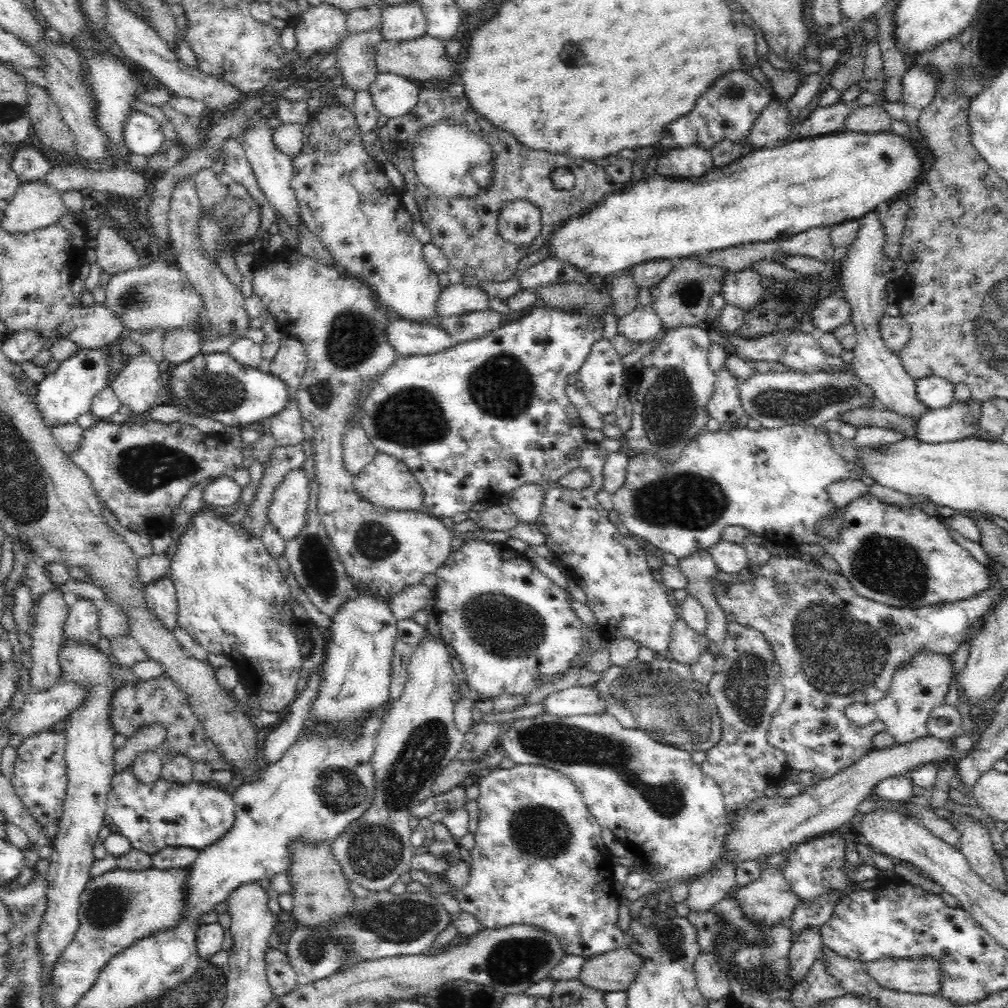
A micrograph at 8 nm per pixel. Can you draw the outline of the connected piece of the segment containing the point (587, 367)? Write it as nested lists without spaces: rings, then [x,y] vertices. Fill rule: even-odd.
[[[600,338],[592,343],[576,376],[582,381],[588,404],[602,417],[616,410],[626,385],[626,373],[621,356],[609,339]]]

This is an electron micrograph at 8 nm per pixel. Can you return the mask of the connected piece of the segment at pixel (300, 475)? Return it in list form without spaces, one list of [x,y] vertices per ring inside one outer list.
[[[302,468],[290,471],[274,490],[267,519],[286,543],[295,540],[305,528],[309,491],[309,479]]]

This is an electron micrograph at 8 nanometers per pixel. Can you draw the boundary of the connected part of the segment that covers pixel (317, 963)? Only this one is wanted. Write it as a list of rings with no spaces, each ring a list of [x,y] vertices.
[[[388,890],[369,891],[367,897],[354,895],[351,900],[351,909],[345,915],[332,917],[321,925],[296,924],[289,934],[287,958],[297,975],[297,985],[304,986],[342,971],[345,963],[351,959],[370,961],[392,956],[425,955],[425,951],[429,950],[436,941],[436,937],[448,928],[450,915],[437,899],[424,890],[417,893],[406,891],[400,895],[392,894]]]

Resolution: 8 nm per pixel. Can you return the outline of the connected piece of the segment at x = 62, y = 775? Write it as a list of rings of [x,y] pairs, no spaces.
[[[47,729],[44,732],[24,737],[24,742],[16,750],[12,786],[23,805],[36,817],[36,821],[40,821],[44,826],[60,820],[63,814],[68,784],[65,746],[64,736]]]

